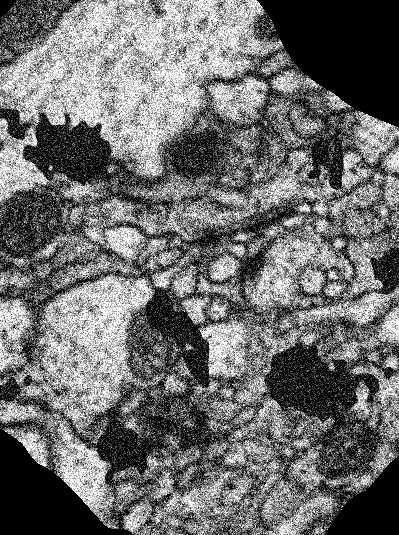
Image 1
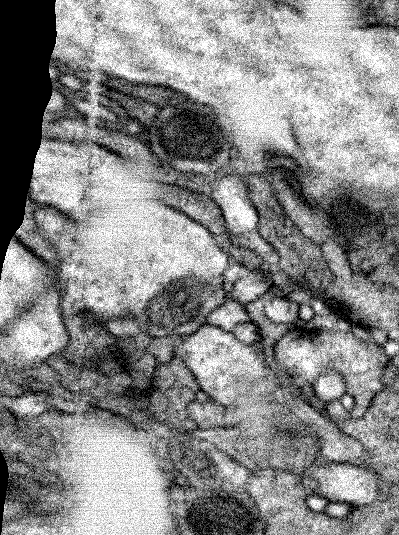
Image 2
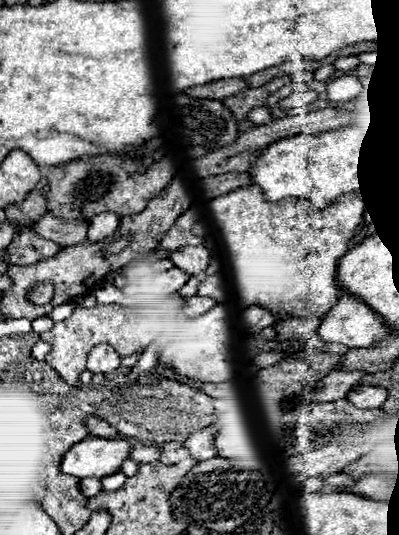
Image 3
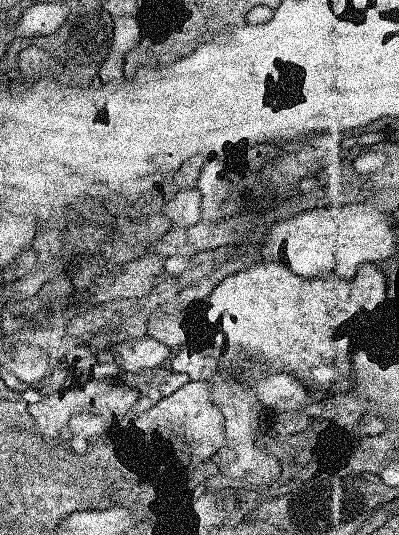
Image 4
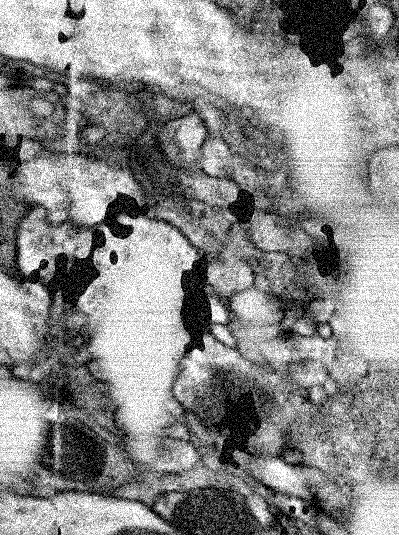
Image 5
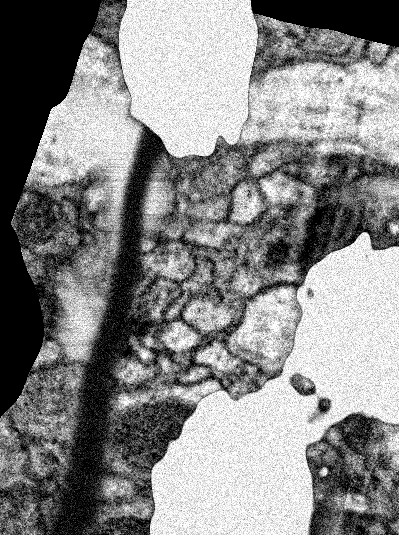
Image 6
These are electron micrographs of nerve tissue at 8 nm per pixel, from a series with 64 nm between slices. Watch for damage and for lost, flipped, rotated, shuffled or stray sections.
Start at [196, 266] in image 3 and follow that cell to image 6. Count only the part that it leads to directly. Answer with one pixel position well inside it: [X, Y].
[209, 315]

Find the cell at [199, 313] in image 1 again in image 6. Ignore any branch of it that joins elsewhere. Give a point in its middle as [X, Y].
[215, 356]

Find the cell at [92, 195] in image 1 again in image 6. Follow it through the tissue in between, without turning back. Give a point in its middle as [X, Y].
[269, 159]

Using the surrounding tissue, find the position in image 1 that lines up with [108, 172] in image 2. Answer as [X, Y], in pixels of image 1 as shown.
[5, 314]

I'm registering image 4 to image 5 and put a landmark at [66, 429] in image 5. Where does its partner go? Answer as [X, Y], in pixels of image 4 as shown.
[328, 482]

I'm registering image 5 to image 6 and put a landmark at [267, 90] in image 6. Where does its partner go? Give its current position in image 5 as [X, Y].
[224, 41]

